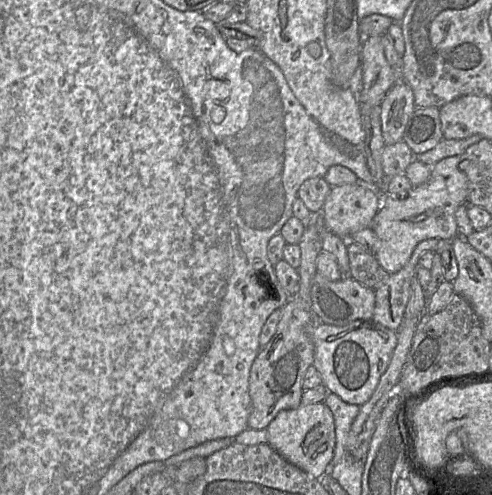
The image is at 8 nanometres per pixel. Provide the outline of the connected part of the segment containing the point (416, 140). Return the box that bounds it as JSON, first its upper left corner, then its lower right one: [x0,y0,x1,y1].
[403,107,443,154]

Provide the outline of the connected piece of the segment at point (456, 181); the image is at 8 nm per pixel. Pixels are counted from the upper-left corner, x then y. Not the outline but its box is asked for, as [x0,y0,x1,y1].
[370,155,468,274]

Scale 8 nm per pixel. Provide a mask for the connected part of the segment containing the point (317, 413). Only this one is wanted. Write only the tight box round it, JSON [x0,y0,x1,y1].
[266,402,336,479]

